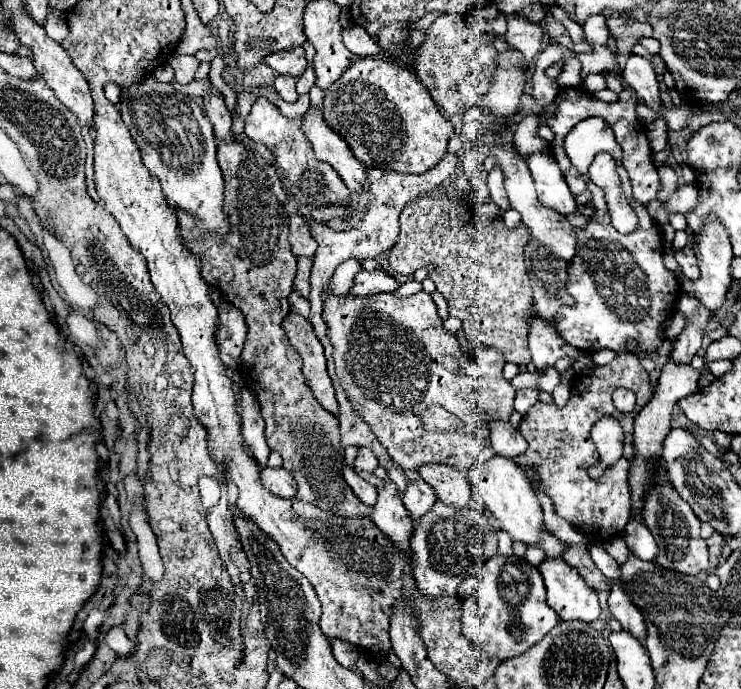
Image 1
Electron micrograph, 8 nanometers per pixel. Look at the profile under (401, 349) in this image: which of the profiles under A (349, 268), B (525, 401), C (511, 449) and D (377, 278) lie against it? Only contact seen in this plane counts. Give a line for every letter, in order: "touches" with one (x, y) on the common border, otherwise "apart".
A: touches (337, 292)
B: touches (513, 400)
C: touches (498, 420)
D: touches (370, 293)

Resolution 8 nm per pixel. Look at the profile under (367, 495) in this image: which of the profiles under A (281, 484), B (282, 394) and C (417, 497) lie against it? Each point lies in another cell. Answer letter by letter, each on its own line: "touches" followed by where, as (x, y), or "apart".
A: apart
B: touches (353, 490)
C: apart

